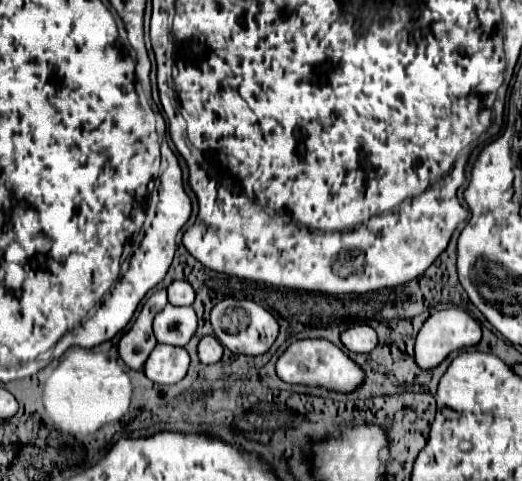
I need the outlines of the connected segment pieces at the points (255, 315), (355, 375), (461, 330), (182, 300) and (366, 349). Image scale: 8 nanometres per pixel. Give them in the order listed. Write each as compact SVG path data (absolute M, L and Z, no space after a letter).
M224 299L214 305L210 321L218 341L224 343L232 353L240 353L240 355L264 355L274 345L280 331L276 317L254 301Z
M302 339L302 341L292 343L284 351L284 355L278 359L276 373L286 383L316 385L316 387L324 387L324 389L336 391L336 393L352 393L366 379L362 367L358 363L354 363L340 347L336 347L334 343L330 343L326 339Z
M444 309L444 311L436 311L434 315L430 315L424 325L422 331L418 331L416 337L416 345L414 345L414 357L416 357L416 365L420 365L420 369L434 369L438 367L452 351L458 349L466 349L466 347L474 347L478 341L482 339L482 329L478 325L476 319L472 319L464 309Z
M172 281L168 285L168 301L172 305L192 305L194 303L194 289L188 281Z
M354 325L346 333L342 333L342 343L348 351L370 353L378 345L378 335L368 325Z

